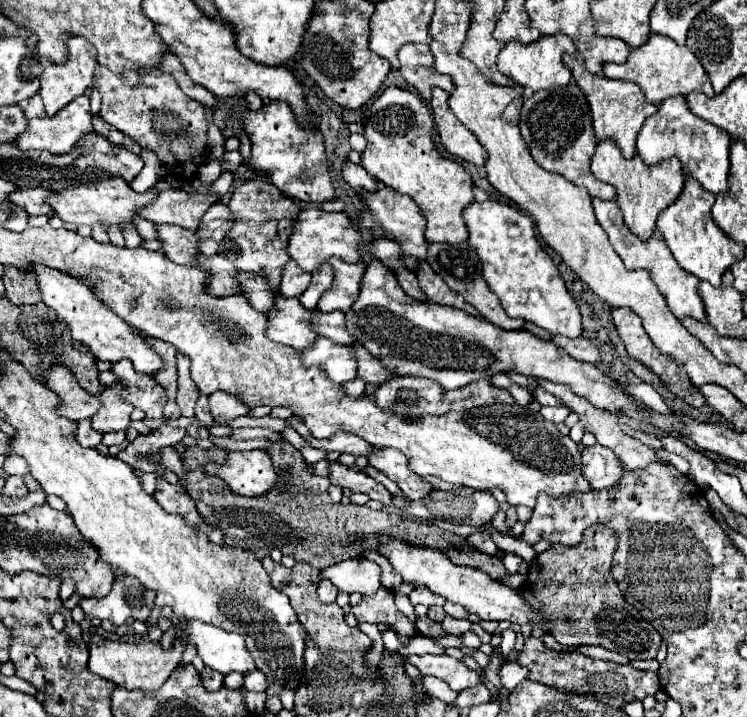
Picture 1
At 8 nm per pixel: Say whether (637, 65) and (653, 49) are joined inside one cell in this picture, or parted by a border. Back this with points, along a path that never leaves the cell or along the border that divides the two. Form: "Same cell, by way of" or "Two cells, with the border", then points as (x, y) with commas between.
Same cell, by way of (646, 57)

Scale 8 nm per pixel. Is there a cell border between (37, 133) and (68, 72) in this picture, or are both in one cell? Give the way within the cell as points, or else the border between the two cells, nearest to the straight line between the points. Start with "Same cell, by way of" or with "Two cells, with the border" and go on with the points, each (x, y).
Two cells, with the border (38, 94), (41, 94), (49, 117), (53, 117), (53, 115), (62, 111), (63, 107), (66, 107), (73, 99), (84, 95)

